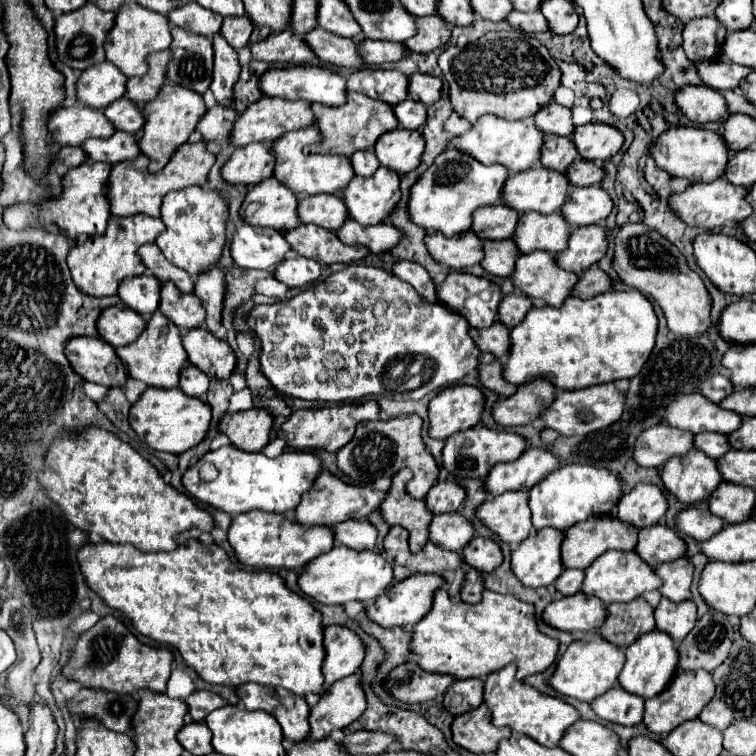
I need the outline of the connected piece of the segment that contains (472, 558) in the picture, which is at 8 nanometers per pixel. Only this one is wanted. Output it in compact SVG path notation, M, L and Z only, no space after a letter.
M473 538L461 552L461 558L467 566L487 574L493 572L501 560L503 560L503 552L499 548L497 542L489 540L489 538Z

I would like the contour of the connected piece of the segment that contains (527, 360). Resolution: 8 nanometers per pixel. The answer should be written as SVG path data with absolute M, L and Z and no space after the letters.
M609 290L589 300L569 296L559 308L531 308L525 320L511 330L511 348L509 358L503 364L503 378L517 386L533 378L545 378L557 390L581 390L595 384L633 378L649 358L649 352L655 344L655 334L657 316L653 306L637 290Z

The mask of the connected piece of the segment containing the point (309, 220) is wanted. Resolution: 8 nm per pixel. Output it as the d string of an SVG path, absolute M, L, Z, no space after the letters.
M305 196L299 200L297 206L299 218L303 224L315 224L325 230L337 230L341 228L341 222L345 222L345 206L341 204L339 196Z

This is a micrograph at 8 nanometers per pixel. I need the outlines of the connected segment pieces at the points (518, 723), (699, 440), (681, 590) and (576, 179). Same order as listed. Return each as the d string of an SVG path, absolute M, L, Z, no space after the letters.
M507 664L505 668L485 676L483 702L487 704L487 708L491 712L491 722L495 726L509 726L511 730L525 734L547 748L555 748L557 742L561 740L565 728L569 728L571 724L575 724L579 720L579 712L571 704L563 702L561 698L547 696L547 694L531 688L529 684L517 680L513 664Z
M699 432L693 436L693 446L701 452L705 452L709 458L719 460L729 452L729 442L725 440L725 434L715 434L715 432Z
M677 558L673 562L665 562L655 568L657 576L663 580L659 592L671 602L683 602L691 598L691 582L693 582L693 564L689 558Z
M575 158L573 164L565 170L565 176L567 176L569 184L573 184L573 186L591 186L591 184L599 184L603 180L605 172L601 166L589 164L589 160Z

